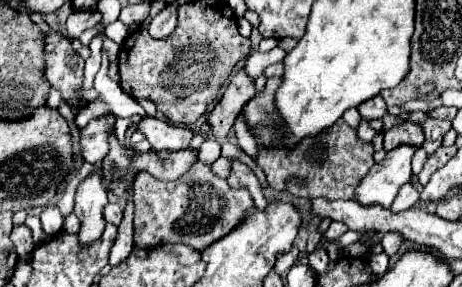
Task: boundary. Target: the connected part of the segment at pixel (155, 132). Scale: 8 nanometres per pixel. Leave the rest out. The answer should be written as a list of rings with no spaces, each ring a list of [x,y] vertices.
[[[143,118],[137,122],[135,128],[151,142],[155,150],[169,150],[169,152],[183,150],[189,146],[193,138],[191,130],[167,124],[159,118]]]

